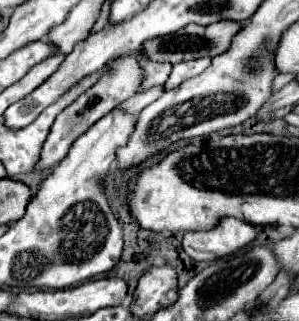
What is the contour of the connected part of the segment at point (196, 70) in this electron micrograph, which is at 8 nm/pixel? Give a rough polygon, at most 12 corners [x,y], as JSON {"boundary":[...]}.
{"boundary":[[210,58],[174,64],[166,88],[198,76],[210,66]]}

